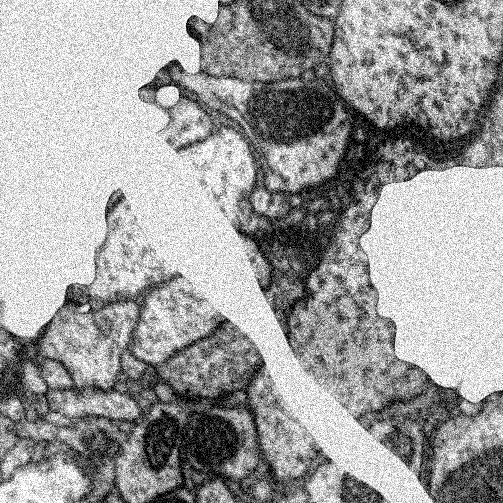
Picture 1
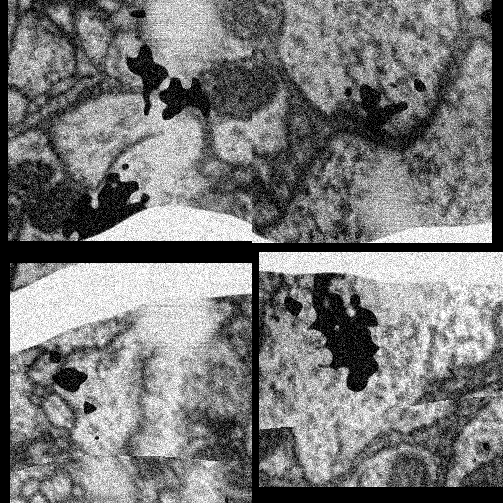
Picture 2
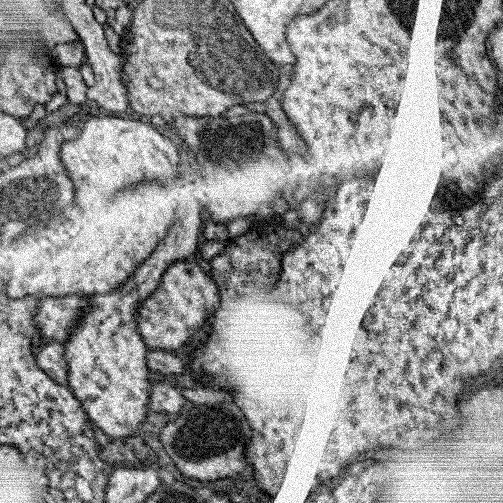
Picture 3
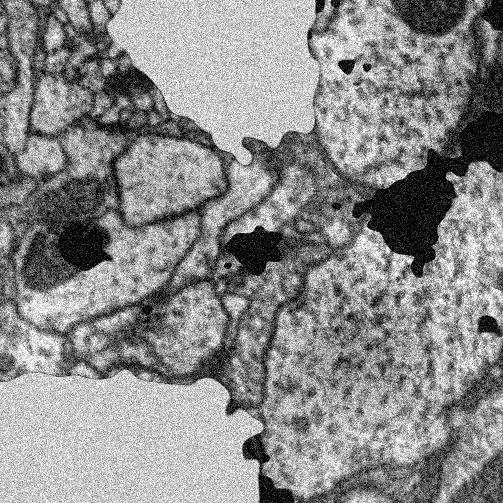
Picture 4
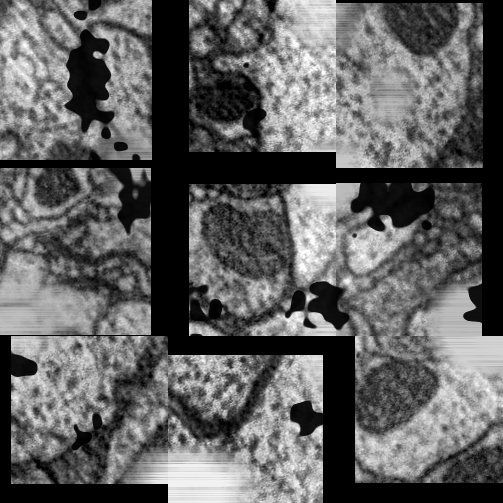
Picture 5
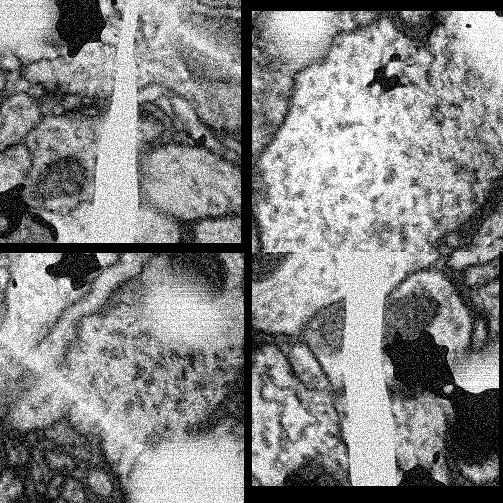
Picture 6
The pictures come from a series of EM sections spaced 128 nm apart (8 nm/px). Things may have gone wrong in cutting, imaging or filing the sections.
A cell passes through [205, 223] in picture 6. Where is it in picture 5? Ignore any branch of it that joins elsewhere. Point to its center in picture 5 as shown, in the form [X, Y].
[369, 246]

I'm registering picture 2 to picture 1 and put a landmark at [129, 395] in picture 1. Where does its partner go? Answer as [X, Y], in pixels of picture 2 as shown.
[139, 429]

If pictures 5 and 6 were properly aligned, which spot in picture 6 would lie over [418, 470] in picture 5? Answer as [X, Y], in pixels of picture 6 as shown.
[297, 312]

